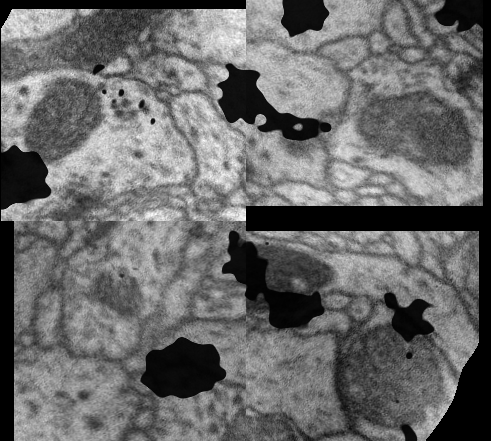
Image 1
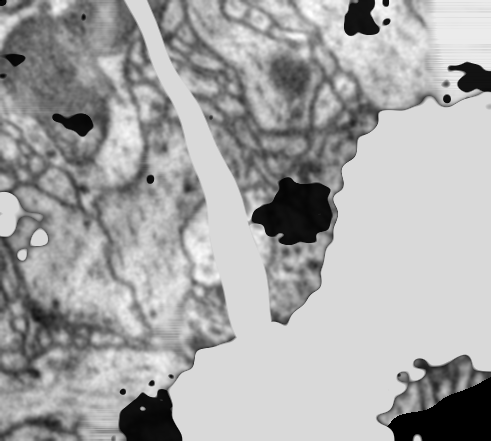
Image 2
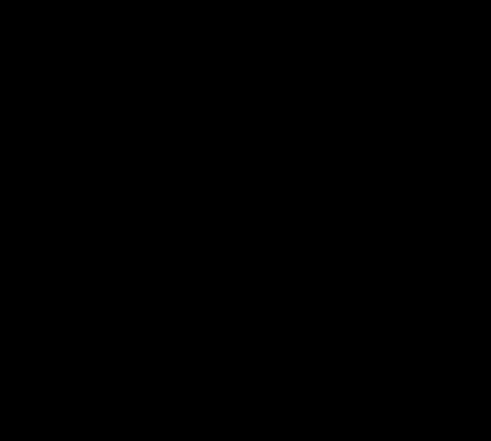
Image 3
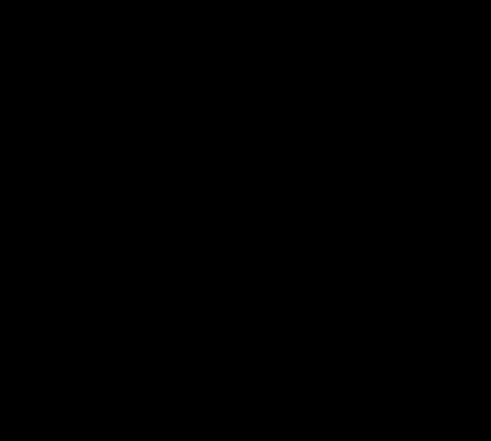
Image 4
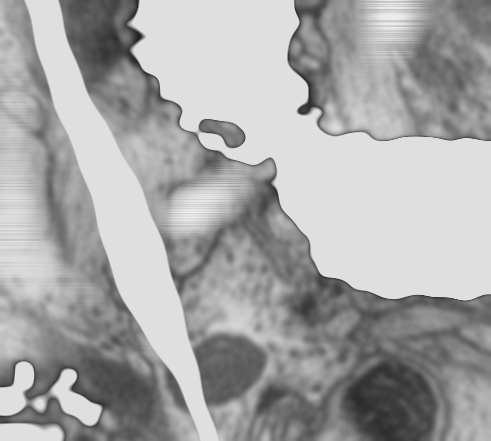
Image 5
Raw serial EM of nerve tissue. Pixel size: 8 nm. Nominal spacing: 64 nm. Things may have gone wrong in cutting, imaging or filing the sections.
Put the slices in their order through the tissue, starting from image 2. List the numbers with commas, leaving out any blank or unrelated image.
2, 5, 1

